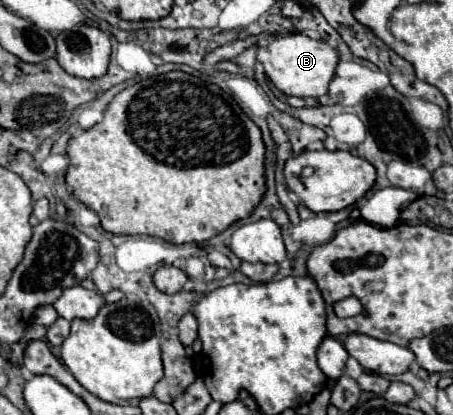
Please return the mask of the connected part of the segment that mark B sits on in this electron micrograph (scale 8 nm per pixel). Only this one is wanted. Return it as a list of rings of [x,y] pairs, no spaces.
[[[286,33],[272,43],[258,47],[258,61],[264,65],[270,81],[284,93],[296,97],[322,97],[328,93],[328,83],[338,65],[338,51],[322,39],[310,39],[302,33]]]

